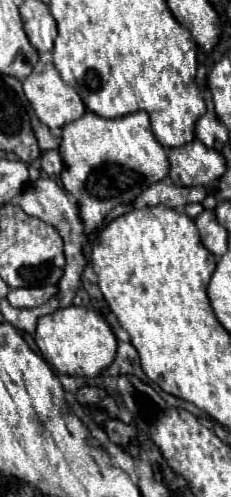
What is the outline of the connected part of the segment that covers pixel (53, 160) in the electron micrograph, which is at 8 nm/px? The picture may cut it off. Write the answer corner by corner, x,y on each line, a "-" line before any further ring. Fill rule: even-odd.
52,149
52,151
44,151
42,153
42,171
46,173
46,175
58,175
60,171
62,171
62,167
64,167
64,163
62,163
62,157
60,157
60,151
58,149

